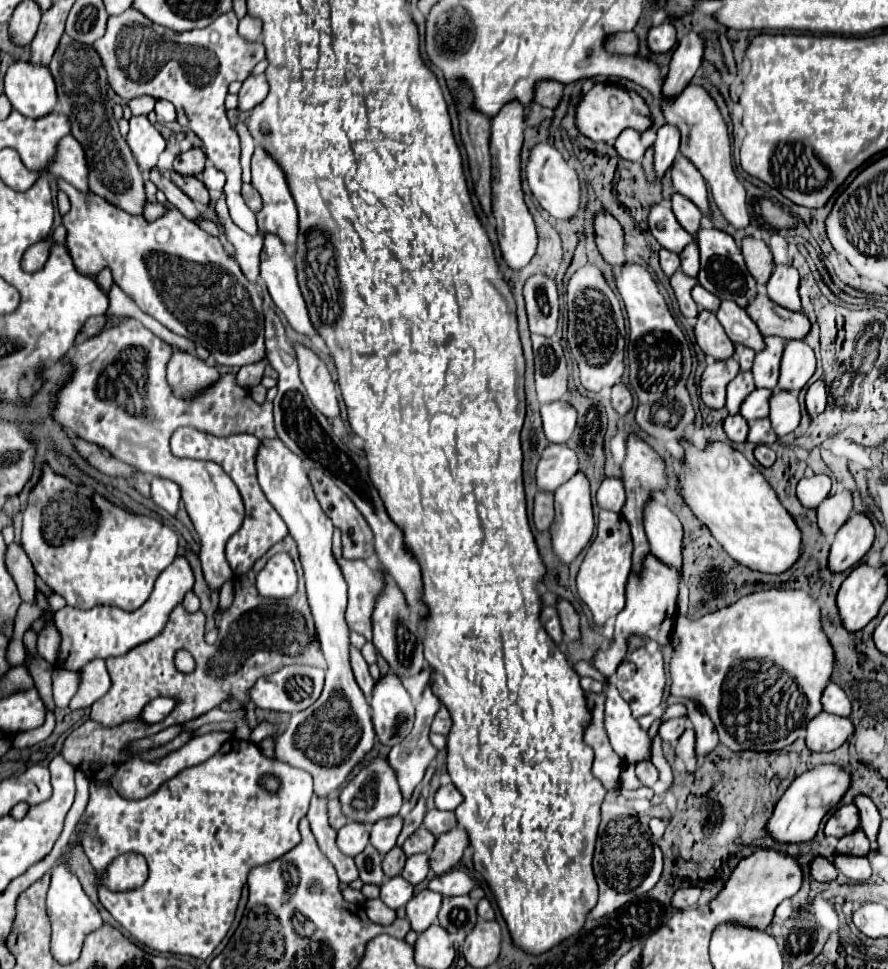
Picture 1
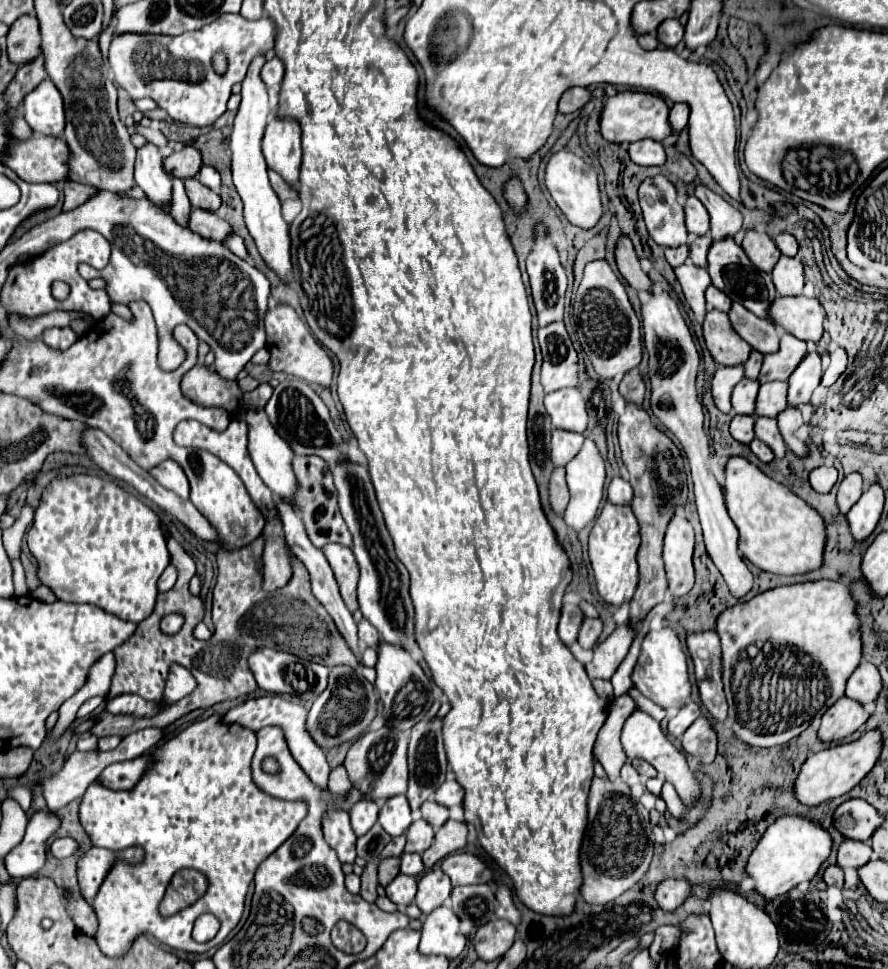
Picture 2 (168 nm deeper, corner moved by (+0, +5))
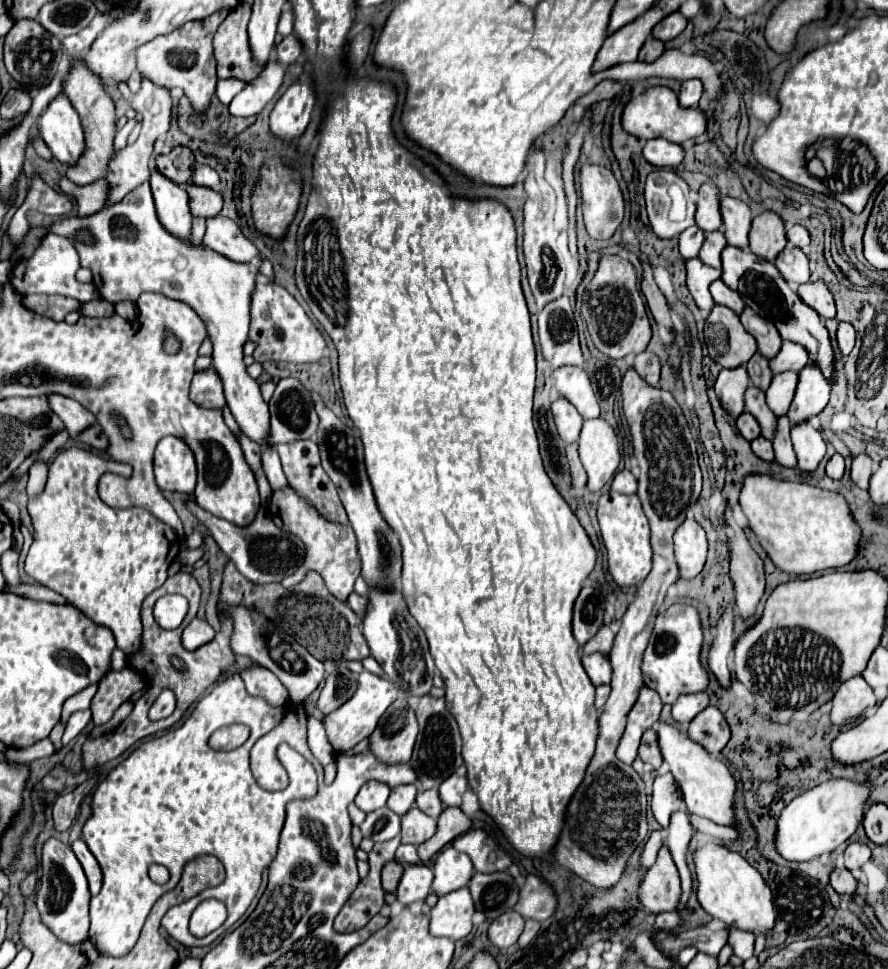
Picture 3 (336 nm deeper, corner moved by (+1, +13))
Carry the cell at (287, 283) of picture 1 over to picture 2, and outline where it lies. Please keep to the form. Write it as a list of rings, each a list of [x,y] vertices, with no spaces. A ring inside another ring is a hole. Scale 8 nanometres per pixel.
[[[256,57],[256,61],[252,61],[246,79],[242,81],[242,103],[238,107],[236,119],[234,119],[234,129],[230,135],[230,151],[232,151],[232,179],[234,179],[234,187],[244,203],[244,221],[246,227],[258,247],[258,253],[262,255],[264,263],[268,265],[270,271],[276,273],[276,277],[290,285],[292,277],[292,263],[290,263],[290,233],[288,233],[288,225],[282,219],[282,211],[280,211],[280,201],[276,197],[276,193],[272,191],[270,183],[268,183],[268,175],[266,175],[266,161],[262,157],[260,151],[260,141],[262,141],[262,133],[266,129],[268,123],[268,113],[270,113],[270,105],[268,105],[268,93],[266,87],[262,85],[260,79],[260,69],[264,65],[264,57]]]

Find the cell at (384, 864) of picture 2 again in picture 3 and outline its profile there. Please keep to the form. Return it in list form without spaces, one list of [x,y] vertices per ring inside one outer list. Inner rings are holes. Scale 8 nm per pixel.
[[[391,861],[389,865],[385,865],[385,869],[383,869],[383,873],[381,873],[381,879],[383,879],[383,891],[395,895],[401,875],[403,875],[403,865],[401,865],[401,863]]]

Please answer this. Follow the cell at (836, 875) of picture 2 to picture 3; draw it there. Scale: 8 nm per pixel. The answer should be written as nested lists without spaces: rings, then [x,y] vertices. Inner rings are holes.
[[[837,867],[831,873],[831,885],[839,895],[847,895],[847,897],[853,897],[857,891],[857,879],[845,867]]]

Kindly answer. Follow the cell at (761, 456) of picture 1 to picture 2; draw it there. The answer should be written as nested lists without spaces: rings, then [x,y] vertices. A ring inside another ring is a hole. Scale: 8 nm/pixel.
[[[754,439],[752,443],[750,443],[750,449],[756,453],[756,457],[760,459],[760,461],[764,461],[764,463],[770,463],[772,459],[774,459],[774,453],[768,449],[768,445],[766,443],[762,443],[760,439]]]

